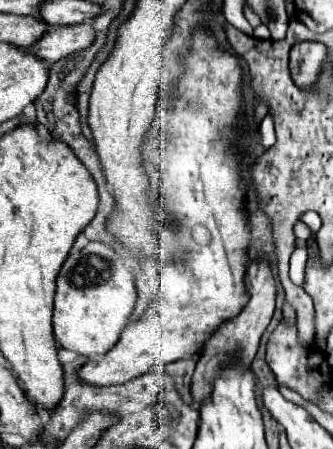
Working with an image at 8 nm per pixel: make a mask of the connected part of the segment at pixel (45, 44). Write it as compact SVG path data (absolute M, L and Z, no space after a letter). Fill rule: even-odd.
M73 24L73 26L55 26L37 46L31 46L29 52L41 56L47 64L53 64L69 54L87 50L95 42L95 30L91 24Z

